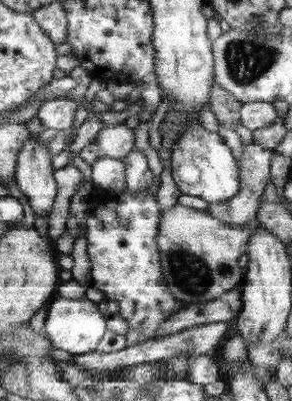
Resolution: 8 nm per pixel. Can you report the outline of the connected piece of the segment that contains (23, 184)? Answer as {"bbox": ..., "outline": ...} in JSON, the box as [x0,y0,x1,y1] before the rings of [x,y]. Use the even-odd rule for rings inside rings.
{"bbox":[16,134,58,222],"outline":[[[32,134],[19,155],[16,170],[16,185],[28,199],[36,217],[49,222],[53,207],[56,206],[58,183],[56,171],[51,167],[51,158],[46,144],[37,142],[37,134]]]}

